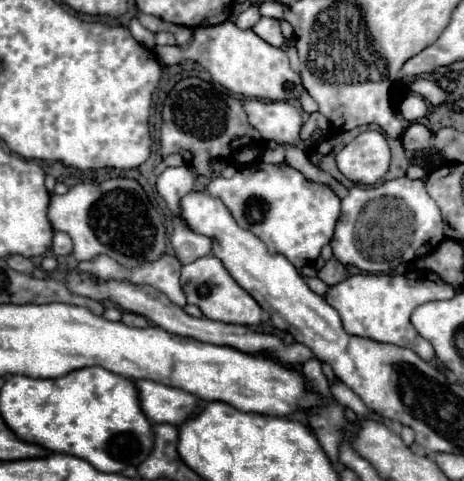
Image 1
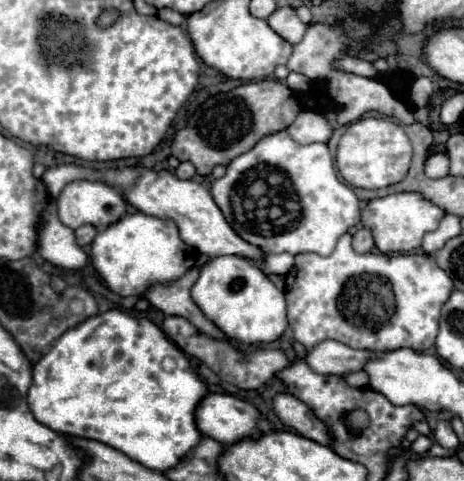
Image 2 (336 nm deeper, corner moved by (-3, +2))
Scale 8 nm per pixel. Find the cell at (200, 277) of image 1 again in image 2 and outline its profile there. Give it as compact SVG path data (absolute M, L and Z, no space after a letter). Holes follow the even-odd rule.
M217 256L201 268L201 276L191 288L193 302L231 340L259 346L275 342L287 328L287 300L267 274L239 256Z

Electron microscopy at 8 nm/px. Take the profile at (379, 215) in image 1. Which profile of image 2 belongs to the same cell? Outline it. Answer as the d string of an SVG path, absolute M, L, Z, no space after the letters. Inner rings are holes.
M401 192L369 202L363 210L363 224L365 228L373 230L375 246L379 248L379 252L411 252L421 246L421 238L425 232L437 228L443 214L445 212L439 206L433 206L433 202L425 202L425 198L421 198L417 192Z

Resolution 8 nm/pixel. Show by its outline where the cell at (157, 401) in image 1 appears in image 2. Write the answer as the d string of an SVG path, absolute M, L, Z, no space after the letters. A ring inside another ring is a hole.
M209 394L197 408L199 430L217 442L231 446L245 438L259 438L259 410L231 394Z

